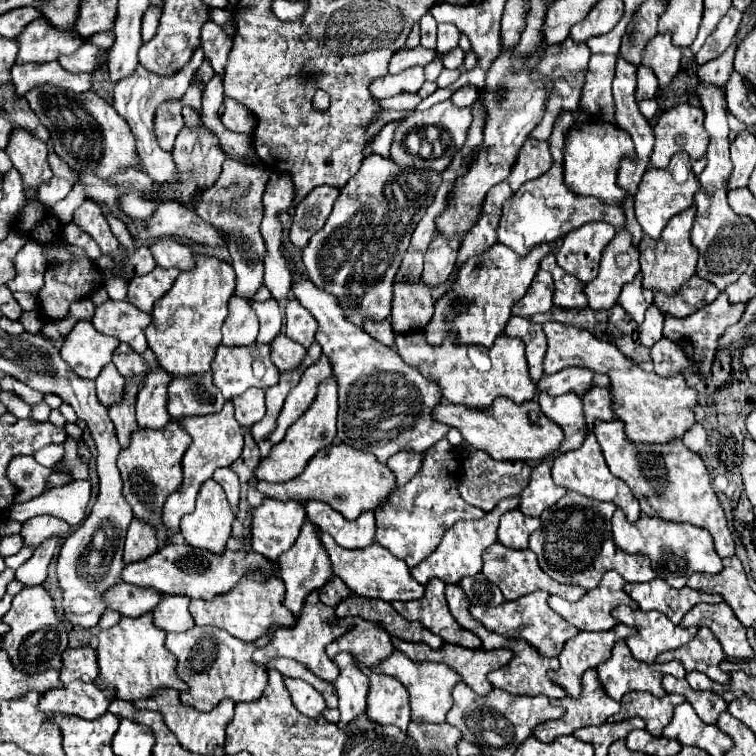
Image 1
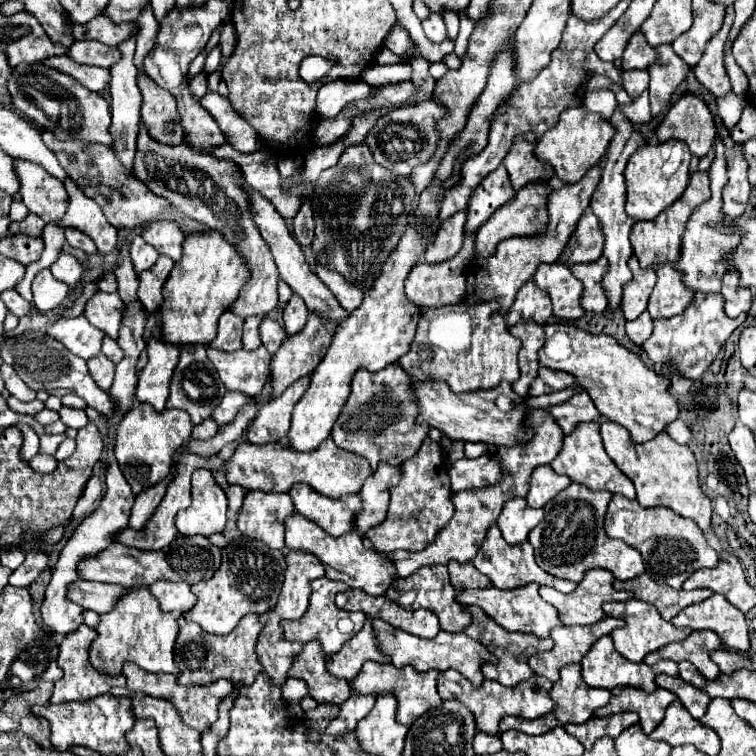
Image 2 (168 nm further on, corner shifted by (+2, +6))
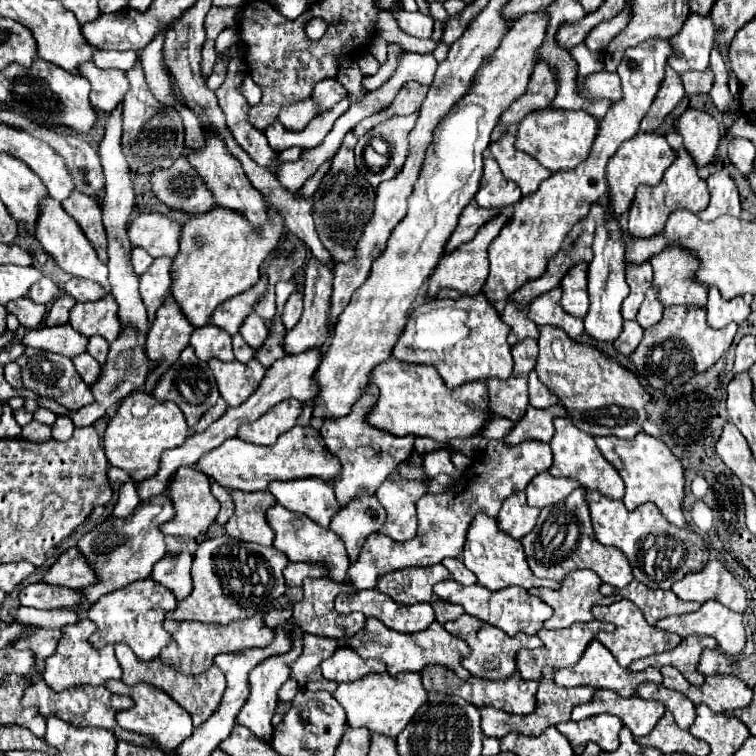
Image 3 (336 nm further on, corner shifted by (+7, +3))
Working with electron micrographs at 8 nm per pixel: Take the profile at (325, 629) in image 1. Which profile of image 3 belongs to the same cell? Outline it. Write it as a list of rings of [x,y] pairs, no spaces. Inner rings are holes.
[[[306,578],[304,580],[304,596],[300,602],[294,604],[294,614],[292,614],[292,624],[300,626],[308,634],[318,634],[318,636],[328,636],[328,638],[348,638],[354,636],[364,628],[366,616],[360,612],[352,614],[338,614],[334,610],[334,598],[340,592],[356,592],[352,584],[340,584],[330,578]]]

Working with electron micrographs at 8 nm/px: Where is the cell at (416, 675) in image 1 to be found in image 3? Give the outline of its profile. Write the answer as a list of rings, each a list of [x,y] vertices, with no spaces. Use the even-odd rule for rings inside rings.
[[[388,672],[382,674],[368,674],[354,682],[344,682],[334,692],[334,698],[342,704],[342,708],[348,714],[350,728],[368,728],[372,734],[384,734],[396,738],[412,720],[414,712],[424,704],[426,690],[422,688],[420,674],[396,674],[388,676]]]

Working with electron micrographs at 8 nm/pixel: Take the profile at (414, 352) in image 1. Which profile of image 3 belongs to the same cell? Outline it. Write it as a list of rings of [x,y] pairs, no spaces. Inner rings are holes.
[[[480,292],[472,298],[432,300],[416,306],[392,354],[410,364],[432,364],[448,388],[456,388],[466,380],[506,380],[512,372],[512,356],[506,338],[508,326]]]

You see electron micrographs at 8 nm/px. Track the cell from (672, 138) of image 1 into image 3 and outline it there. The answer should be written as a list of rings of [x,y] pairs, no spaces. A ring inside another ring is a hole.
[[[688,108],[678,118],[676,132],[682,134],[684,148],[688,148],[698,168],[708,166],[718,158],[718,144],[722,136],[718,130],[718,122],[710,114]]]

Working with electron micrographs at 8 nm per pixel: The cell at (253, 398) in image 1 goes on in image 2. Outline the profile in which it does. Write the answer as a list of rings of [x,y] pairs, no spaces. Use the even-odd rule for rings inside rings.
[[[227,391],[223,401],[217,405],[217,409],[213,409],[213,419],[219,423],[219,425],[227,425],[229,421],[233,421],[237,417],[237,413],[251,401],[249,395],[245,393],[233,393],[233,391]]]

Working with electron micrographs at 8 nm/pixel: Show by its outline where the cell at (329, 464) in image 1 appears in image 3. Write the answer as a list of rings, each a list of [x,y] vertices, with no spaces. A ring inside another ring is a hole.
[[[312,424],[312,428],[294,426],[282,434],[274,446],[252,446],[240,438],[228,438],[218,448],[202,456],[196,462],[196,468],[224,488],[254,492],[266,490],[274,480],[294,480],[302,476],[318,476],[328,482],[336,472],[340,472],[340,462],[336,456],[328,456],[328,452],[324,452],[324,440]]]

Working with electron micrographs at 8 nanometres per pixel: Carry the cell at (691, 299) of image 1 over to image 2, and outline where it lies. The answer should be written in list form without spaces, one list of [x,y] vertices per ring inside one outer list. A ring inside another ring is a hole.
[[[673,265],[657,267],[657,285],[649,297],[647,311],[653,319],[673,317],[685,311],[685,307],[693,301],[695,291],[683,283],[683,275]]]

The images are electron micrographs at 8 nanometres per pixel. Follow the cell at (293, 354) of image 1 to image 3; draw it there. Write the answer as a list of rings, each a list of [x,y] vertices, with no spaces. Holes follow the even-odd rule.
[[[250,314],[240,326],[240,334],[252,348],[258,348],[260,344],[264,344],[268,336],[268,328],[266,328],[266,322],[258,314]]]

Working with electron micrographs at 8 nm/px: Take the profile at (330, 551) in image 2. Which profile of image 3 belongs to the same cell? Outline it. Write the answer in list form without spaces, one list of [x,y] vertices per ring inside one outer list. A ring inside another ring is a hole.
[[[274,504],[266,512],[266,522],[274,530],[274,546],[276,546],[276,550],[280,550],[282,554],[286,554],[290,562],[328,564],[328,568],[332,572],[332,576],[330,576],[332,580],[336,580],[336,582],[348,582],[346,570],[348,570],[350,564],[348,564],[348,556],[344,552],[344,542],[330,528],[324,528],[324,526],[316,524],[308,516],[290,512],[284,506],[280,506],[280,504]]]

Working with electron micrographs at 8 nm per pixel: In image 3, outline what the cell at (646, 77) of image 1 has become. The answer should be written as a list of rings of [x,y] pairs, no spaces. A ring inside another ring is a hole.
[[[596,72],[596,74],[588,74],[584,78],[584,88],[582,90],[576,90],[580,98],[586,98],[586,100],[602,100],[602,98],[608,98],[608,100],[620,100],[622,92],[620,92],[620,78],[612,72]]]

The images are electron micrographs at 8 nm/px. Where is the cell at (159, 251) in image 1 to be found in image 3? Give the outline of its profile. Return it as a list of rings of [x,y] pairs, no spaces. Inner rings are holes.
[[[158,212],[138,214],[128,226],[128,238],[132,246],[144,248],[152,258],[178,254],[178,240],[184,226],[184,218],[168,218]]]

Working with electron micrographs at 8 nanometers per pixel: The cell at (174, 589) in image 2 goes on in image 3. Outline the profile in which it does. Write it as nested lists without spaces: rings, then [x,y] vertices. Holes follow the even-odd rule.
[[[188,550],[168,552],[162,560],[154,564],[150,578],[170,588],[176,600],[184,600],[192,592],[190,564],[192,564],[192,554]]]

